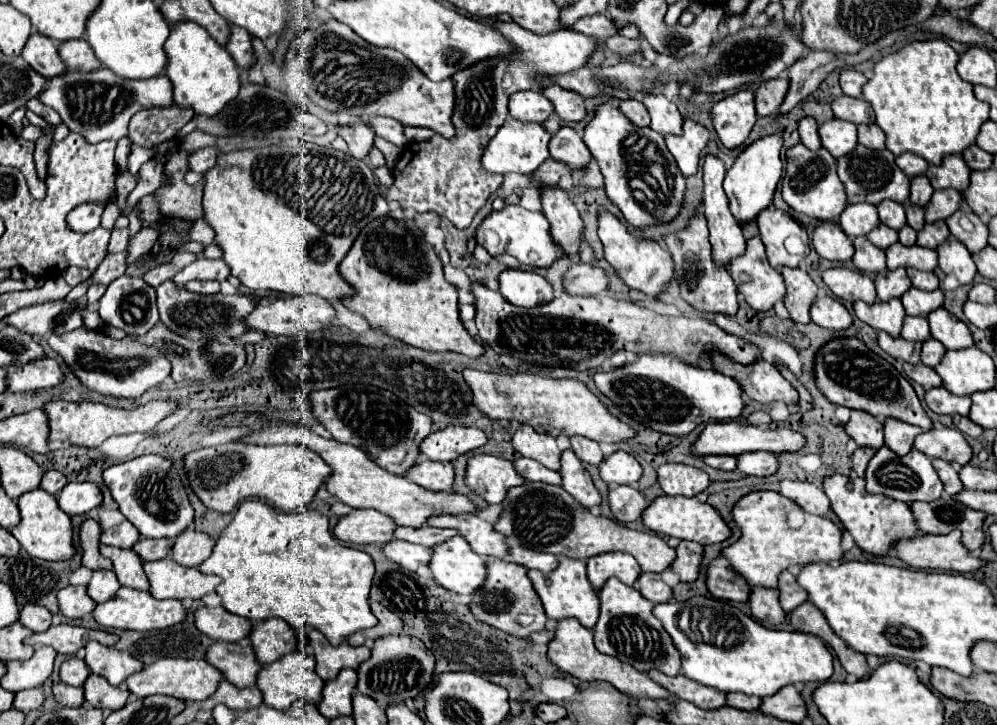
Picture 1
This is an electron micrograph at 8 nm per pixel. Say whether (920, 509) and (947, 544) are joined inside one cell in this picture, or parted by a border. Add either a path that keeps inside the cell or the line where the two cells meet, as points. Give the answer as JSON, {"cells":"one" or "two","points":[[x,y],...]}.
{"cells":"two","points":[[920,533],[943,535],[952,531],[960,531],[961,544],[975,553]]}

